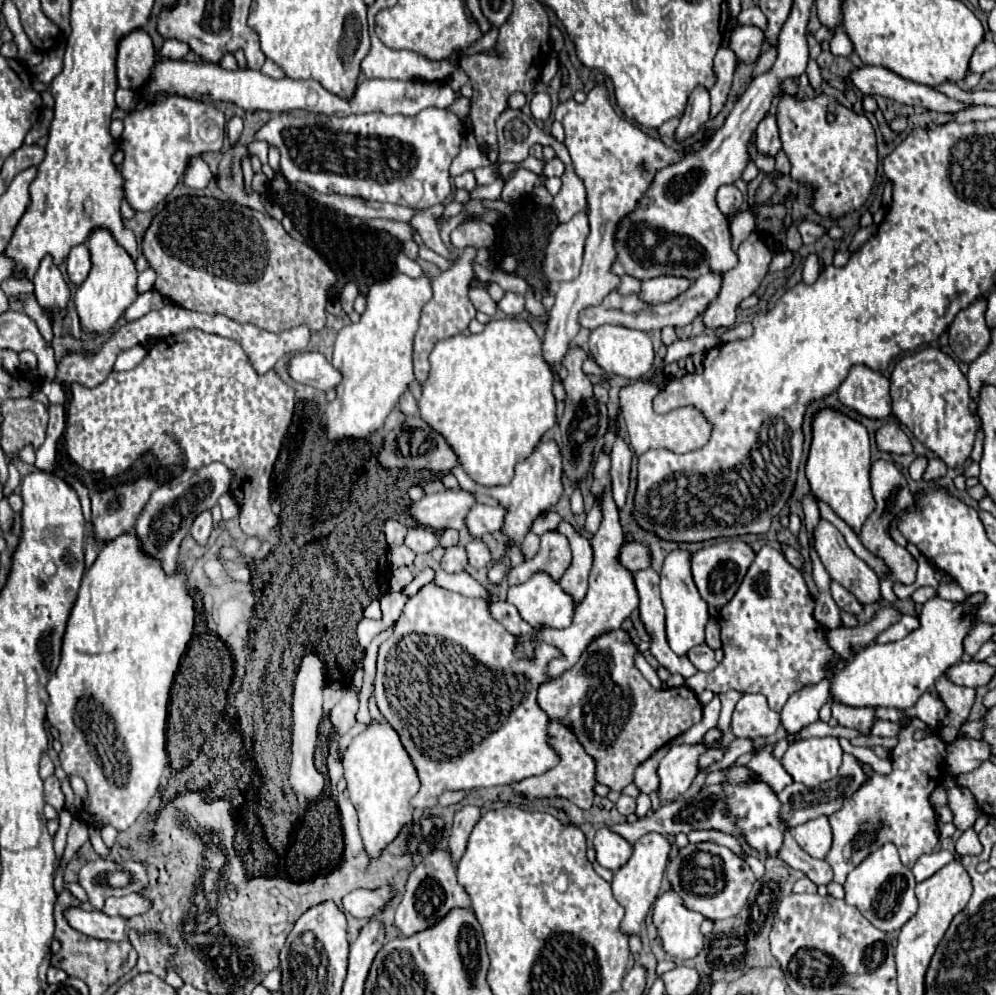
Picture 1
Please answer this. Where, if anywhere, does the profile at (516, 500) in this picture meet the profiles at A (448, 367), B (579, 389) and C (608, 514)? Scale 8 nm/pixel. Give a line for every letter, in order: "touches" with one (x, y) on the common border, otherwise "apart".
A: touches (514, 469)
B: touches (561, 456)
C: apart

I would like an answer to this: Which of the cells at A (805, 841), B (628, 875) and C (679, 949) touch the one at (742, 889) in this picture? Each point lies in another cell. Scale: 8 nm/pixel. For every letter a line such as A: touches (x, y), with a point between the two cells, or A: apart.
A: apart
B: touches (667, 864)
C: touches (686, 904)

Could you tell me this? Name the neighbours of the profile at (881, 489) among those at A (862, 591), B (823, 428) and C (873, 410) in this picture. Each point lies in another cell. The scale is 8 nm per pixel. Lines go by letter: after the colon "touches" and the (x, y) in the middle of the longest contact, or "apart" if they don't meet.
A: touches (879, 587)
B: touches (871, 494)
C: apart

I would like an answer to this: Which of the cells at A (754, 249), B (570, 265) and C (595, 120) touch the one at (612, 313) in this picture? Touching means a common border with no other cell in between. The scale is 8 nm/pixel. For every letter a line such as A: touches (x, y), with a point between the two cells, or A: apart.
A: touches (721, 285)
B: apart
C: touches (592, 306)

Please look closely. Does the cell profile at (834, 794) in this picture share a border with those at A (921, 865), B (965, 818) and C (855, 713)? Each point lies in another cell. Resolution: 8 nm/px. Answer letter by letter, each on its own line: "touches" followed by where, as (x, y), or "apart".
A: apart
B: apart
C: apart

